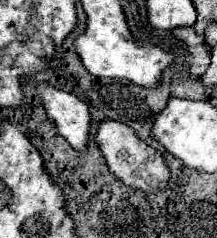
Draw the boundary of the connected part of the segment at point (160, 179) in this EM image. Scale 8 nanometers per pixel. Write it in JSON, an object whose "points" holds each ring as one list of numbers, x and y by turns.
{"points":[[103,119,97,127,95,143,101,149,101,153,107,161,107,167,125,185,131,185,131,187,137,187,137,189,143,189,143,191,157,191,157,189,167,187,169,169,167,169,161,153,155,151,153,147,149,147,147,143,143,143,129,125,123,125,121,121,113,121,113,119]]}

